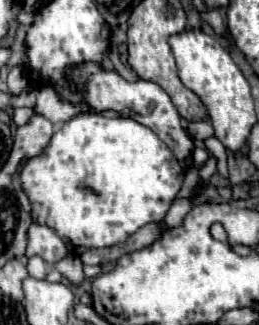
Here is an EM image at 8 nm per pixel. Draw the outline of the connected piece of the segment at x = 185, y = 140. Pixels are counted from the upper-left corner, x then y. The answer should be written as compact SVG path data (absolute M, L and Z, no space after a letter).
M85 64L81 68L77 68L71 78L77 82L77 86L85 86L85 92L87 94L87 102L97 110L97 112L103 112L103 110L113 110L113 112L119 112L127 118L133 118L135 122L141 122L143 126L151 128L175 154L175 158L179 162L185 162L193 150L195 150L195 144L191 140L191 136L187 134L187 130L181 126L181 116L177 112L177 108L173 106L169 94L157 86L155 82L145 82L145 80L137 80L135 84L129 84L125 78L121 78L119 74L115 72L107 72L99 66L93 66L93 64Z

